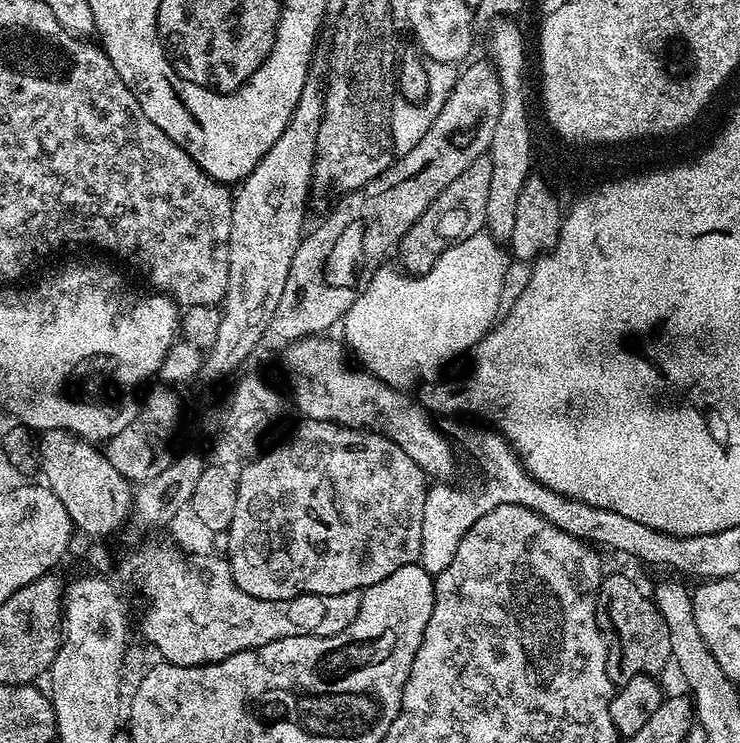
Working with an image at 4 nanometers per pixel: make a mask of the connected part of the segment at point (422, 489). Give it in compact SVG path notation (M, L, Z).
M305 419L302 424L298 425L284 441L281 442L277 448L272 448L269 450L265 456L257 455L253 464L248 464L244 469L239 469L238 479L236 485L238 486L238 503L234 506L234 522L228 527L226 533L226 539L228 539L228 552L226 551L226 559L229 566L232 568L232 574L234 582L246 594L250 594L254 599L270 599L270 600L289 600L295 596L303 596L306 592L313 592L316 596L321 596L322 594L342 594L343 592L360 592L365 588L374 586L378 582L382 582L382 578L386 578L390 574L394 574L394 570L398 570L402 566L411 564L413 562L419 561L420 558L420 547L422 546L422 510L426 506L426 494L429 490L429 485L424 484L426 480L426 474L420 469L418 465L414 462L414 458L406 450L399 448L393 440L389 440L387 436L380 435L379 432L375 430L365 430L363 428L353 428L348 427L345 424L334 424L331 420L310 420Z

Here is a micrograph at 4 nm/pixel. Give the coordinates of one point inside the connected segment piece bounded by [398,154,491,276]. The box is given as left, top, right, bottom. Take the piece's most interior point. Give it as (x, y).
(460, 211)

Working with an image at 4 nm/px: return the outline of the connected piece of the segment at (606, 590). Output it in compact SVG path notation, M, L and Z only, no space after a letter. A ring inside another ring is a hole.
M616 572L601 579L596 597L596 621L608 643L608 673L617 685L641 674L656 674L659 668L670 664L670 630L666 630L655 599L649 593L647 596L630 577Z

